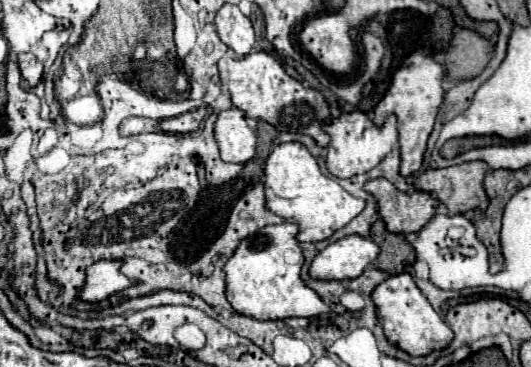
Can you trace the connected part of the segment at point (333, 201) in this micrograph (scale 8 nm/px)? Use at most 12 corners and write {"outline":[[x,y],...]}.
{"outline":[[302,143],[274,147],[266,207],[300,227],[330,239],[364,209],[320,173]]}

